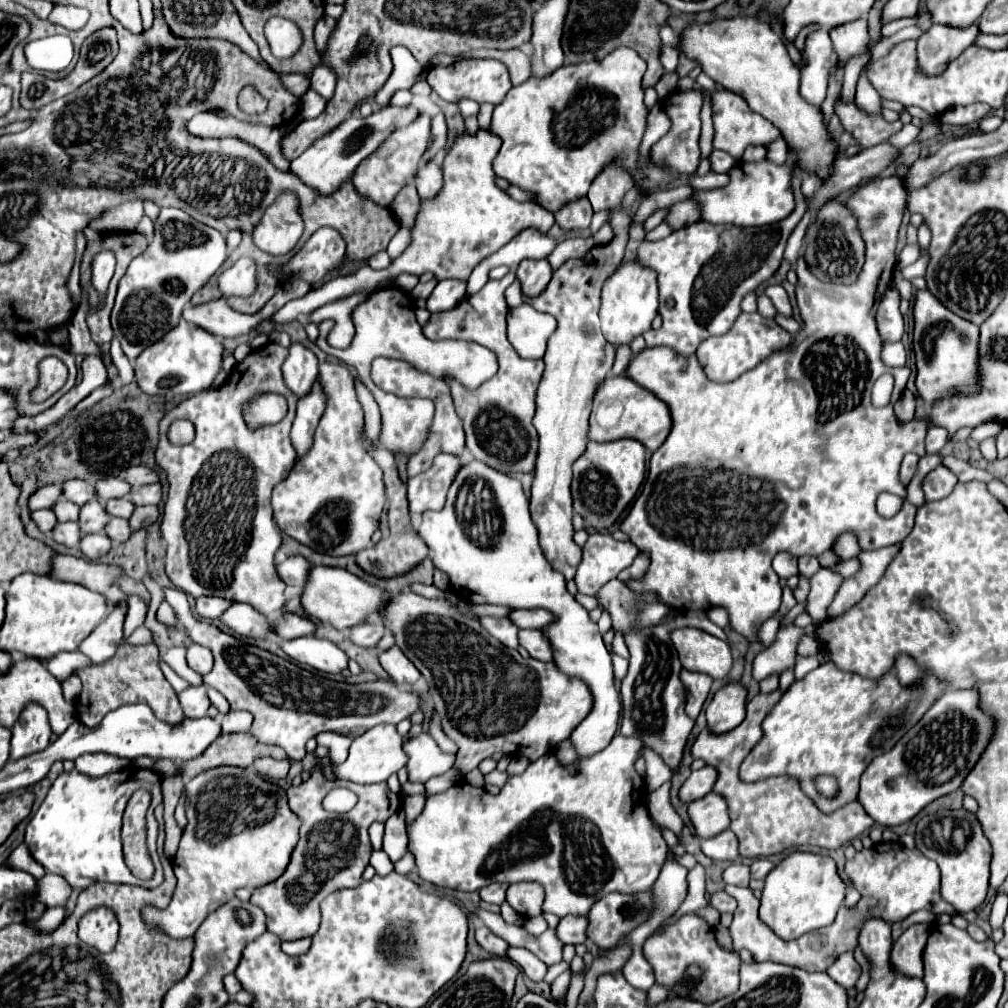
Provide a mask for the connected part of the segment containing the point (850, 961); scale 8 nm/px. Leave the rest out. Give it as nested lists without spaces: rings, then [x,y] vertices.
[[[847,951],[847,953],[841,953],[841,955],[835,959],[835,963],[827,969],[827,975],[829,975],[835,983],[843,985],[845,989],[851,989],[851,987],[857,983],[859,975],[861,975],[861,967],[859,967],[857,961],[853,959],[853,953]]]

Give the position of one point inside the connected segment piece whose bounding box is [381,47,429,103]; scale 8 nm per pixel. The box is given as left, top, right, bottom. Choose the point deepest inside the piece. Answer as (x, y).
(406, 71)

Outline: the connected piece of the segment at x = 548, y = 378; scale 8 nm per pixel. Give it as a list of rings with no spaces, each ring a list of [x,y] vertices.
[[[633,187],[623,205],[619,209],[615,209],[613,219],[611,219],[611,227],[615,229],[615,239],[607,245],[599,245],[593,247],[585,259],[577,259],[577,261],[567,261],[563,267],[559,267],[553,273],[551,283],[547,285],[547,289],[539,295],[533,297],[531,303],[535,309],[549,313],[557,319],[557,329],[555,333],[549,337],[547,343],[547,353],[543,357],[545,361],[545,373],[543,379],[539,383],[539,391],[537,391],[537,413],[533,417],[533,425],[539,433],[539,455],[537,455],[537,463],[535,463],[535,473],[533,473],[533,485],[531,485],[531,519],[539,529],[539,543],[545,551],[547,561],[553,565],[555,571],[563,573],[565,579],[573,579],[575,575],[575,565],[579,565],[579,557],[581,557],[581,549],[573,543],[573,525],[571,525],[571,493],[569,493],[569,485],[571,485],[571,465],[575,463],[575,459],[579,459],[587,447],[587,431],[589,431],[589,415],[591,415],[591,407],[593,407],[593,397],[597,387],[603,383],[603,379],[607,377],[607,373],[613,367],[615,361],[615,347],[607,345],[607,341],[603,341],[603,333],[599,333],[599,297],[601,297],[601,287],[605,283],[607,277],[611,277],[615,273],[615,269],[621,265],[623,259],[623,251],[627,245],[627,233],[629,233],[629,215],[627,209],[641,197],[639,187]]]

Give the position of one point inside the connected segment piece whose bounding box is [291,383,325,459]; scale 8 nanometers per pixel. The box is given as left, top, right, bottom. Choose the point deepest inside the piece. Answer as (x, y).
(309, 410)

